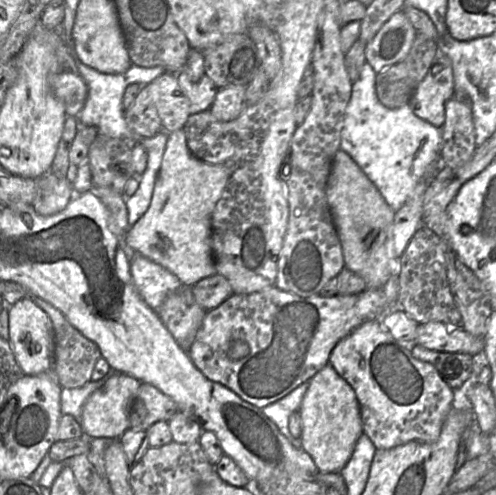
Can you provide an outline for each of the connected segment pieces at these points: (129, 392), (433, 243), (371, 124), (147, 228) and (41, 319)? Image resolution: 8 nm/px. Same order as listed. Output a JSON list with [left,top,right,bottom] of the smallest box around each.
[[80,373,141,439],[398,226,462,328],[340,61,442,212],[123,129,228,286],[8,296,54,375]]

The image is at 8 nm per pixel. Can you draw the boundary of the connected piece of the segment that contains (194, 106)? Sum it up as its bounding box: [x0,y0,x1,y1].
[176,68,218,115]

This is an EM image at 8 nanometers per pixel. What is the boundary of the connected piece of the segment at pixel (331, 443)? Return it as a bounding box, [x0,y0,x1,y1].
[298,363,362,473]

